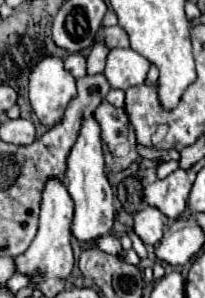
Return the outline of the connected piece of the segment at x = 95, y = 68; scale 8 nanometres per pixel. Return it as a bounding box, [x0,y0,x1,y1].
[88,39,108,75]

